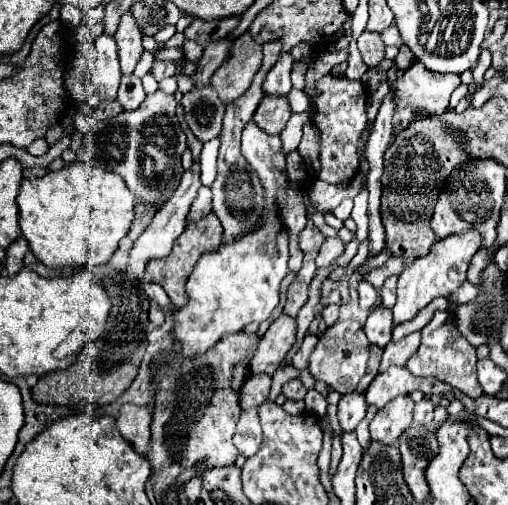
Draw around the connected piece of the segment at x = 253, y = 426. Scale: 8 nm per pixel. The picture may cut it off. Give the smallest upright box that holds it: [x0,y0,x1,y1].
[234,418,262,456]

